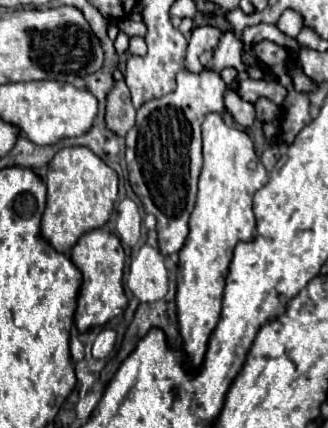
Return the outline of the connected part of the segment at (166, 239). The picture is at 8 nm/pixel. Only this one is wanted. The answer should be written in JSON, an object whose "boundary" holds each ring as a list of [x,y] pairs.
{"boundary":[[[180,70],[176,90],[146,102],[136,112],[136,140],[126,148],[128,180],[144,210],[156,216],[156,232],[160,252],[164,256],[182,248],[188,236],[188,218],[198,192],[198,176],[202,170],[202,120],[206,112],[226,114],[224,92],[226,84],[218,72],[202,70],[192,74]]]}

